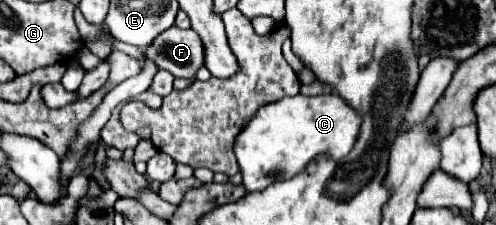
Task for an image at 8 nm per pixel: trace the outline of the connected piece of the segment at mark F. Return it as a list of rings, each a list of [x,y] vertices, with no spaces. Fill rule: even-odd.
[[[176,26],[162,32],[148,48],[146,58],[150,58],[160,70],[168,70],[174,76],[192,80],[196,70],[204,64],[204,48],[200,36],[190,30],[180,30]]]

